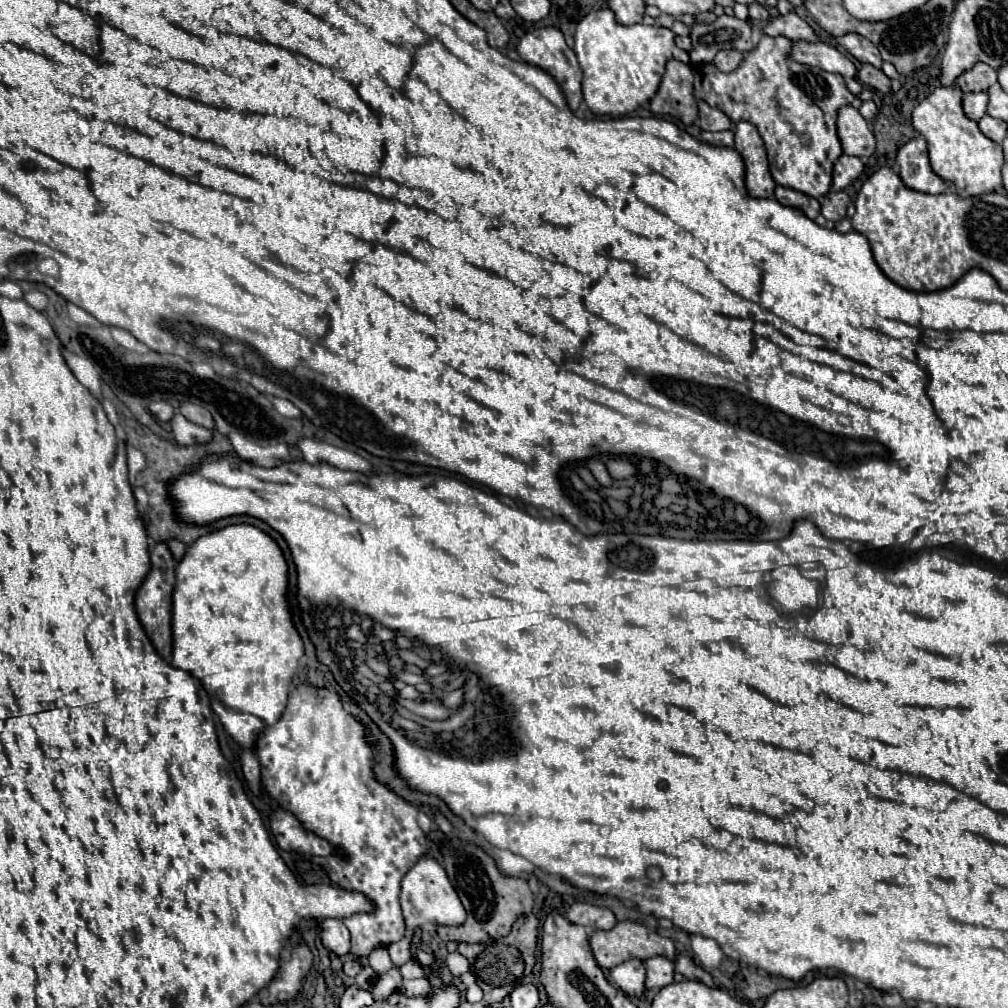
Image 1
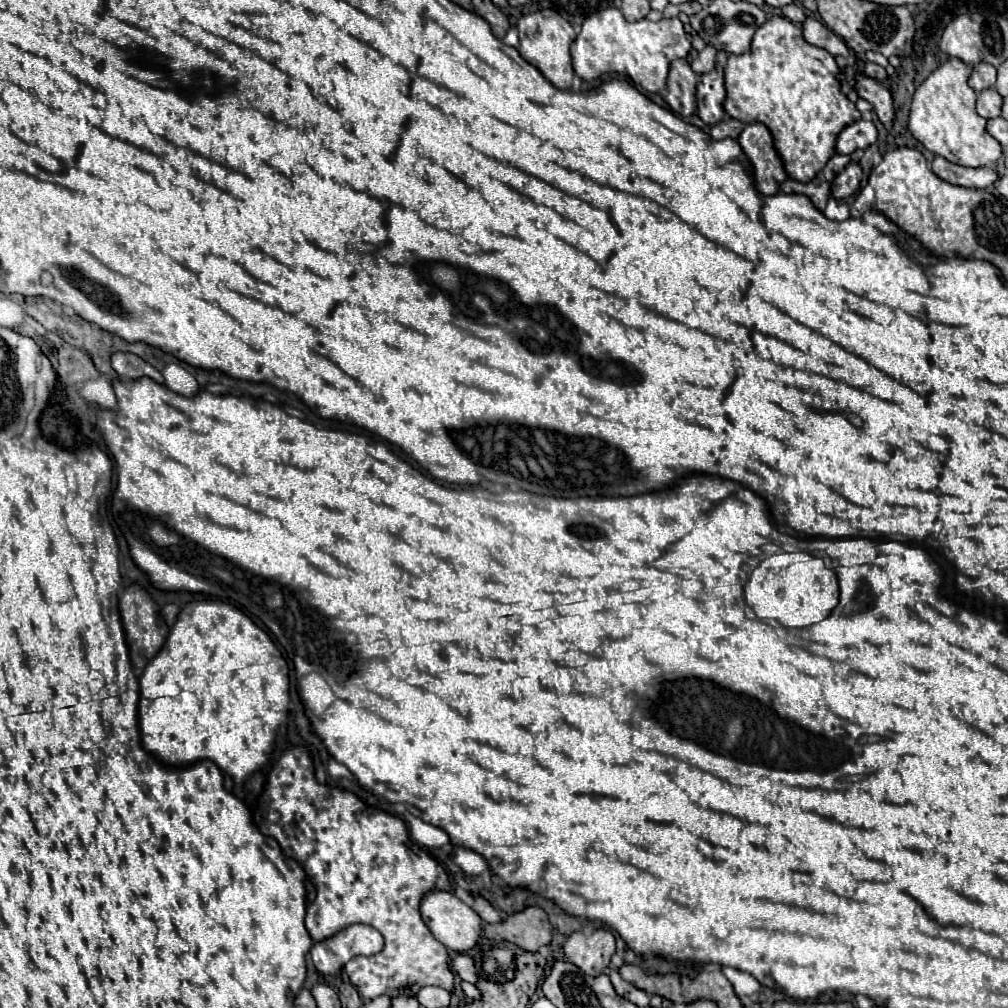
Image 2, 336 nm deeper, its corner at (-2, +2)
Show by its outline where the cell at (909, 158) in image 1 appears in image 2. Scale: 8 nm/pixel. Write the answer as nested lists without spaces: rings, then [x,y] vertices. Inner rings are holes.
[[[939,156],[931,162],[931,170],[939,178],[947,180],[949,184],[957,184],[957,186],[965,186],[965,188],[987,188],[999,178],[999,174],[993,166],[967,168],[967,166],[953,164],[953,162],[939,158]]]

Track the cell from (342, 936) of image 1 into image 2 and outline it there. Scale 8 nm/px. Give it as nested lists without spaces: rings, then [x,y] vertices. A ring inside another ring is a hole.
[[[353,924],[335,936],[313,944],[311,958],[321,974],[337,974],[353,956],[381,952],[383,936],[367,924]]]

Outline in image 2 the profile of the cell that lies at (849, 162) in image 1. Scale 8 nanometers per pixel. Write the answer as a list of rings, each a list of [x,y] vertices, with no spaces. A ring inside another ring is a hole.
[[[835,154],[835,156],[831,156],[829,162],[827,162],[825,168],[823,168],[825,180],[827,180],[827,182],[833,182],[833,178],[835,178],[835,176],[837,176],[849,162],[851,162],[849,156],[843,156],[843,154]]]

